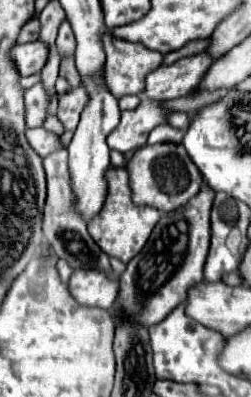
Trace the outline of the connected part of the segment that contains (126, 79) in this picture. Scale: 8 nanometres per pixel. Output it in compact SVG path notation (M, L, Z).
M109 32L101 36L101 42L107 56L101 74L107 90L115 98L121 98L125 94L141 94L145 74L161 66L163 54L149 50L139 42L115 38Z

